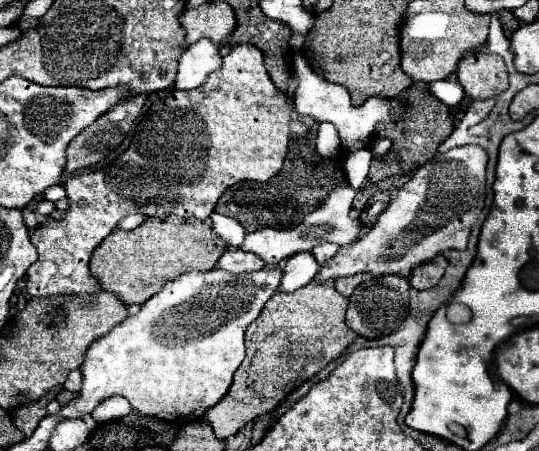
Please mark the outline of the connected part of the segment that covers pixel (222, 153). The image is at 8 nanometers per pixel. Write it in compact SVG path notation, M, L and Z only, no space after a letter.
M230 47L222 67L208 77L208 83L194 91L172 91L166 99L150 105L148 113L136 125L130 147L118 157L118 161L128 163L114 163L108 169L74 175L64 183L70 203L64 213L66 217L60 221L48 219L30 235L34 247L38 249L38 261L32 263L32 267L26 271L26 291L32 297L46 297L56 293L98 293L100 287L90 275L88 261L104 237L108 237L118 227L120 219L134 213L156 219L166 219L168 215L196 219L210 217L216 201L230 185L238 181L268 181L282 167L288 141L292 139L288 127L292 119L300 119L308 125L316 123L310 117L300 117L294 111L292 99L274 87L264 67L264 55L258 47Z

